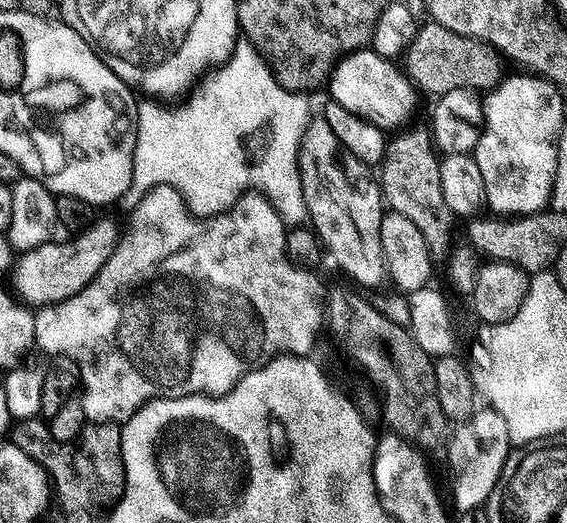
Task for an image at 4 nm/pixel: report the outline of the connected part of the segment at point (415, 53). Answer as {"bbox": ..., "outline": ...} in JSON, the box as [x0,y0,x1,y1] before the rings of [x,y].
{"bbox":[402,21,502,96],"outline":[[[431,21],[419,27],[415,40],[403,55],[402,62],[403,65],[406,64],[404,72],[407,78],[421,93],[426,92],[431,96],[456,90],[488,92],[502,79],[501,57],[494,53],[490,46],[473,38],[456,36],[454,32],[449,32],[448,28]]]}

